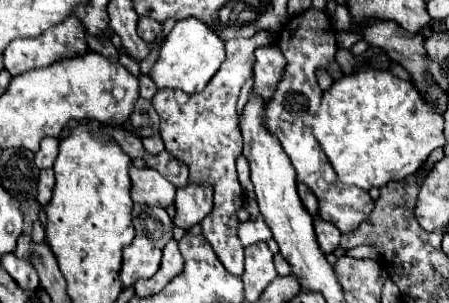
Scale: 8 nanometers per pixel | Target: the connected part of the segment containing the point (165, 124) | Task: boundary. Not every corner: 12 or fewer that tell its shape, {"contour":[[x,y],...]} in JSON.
{"contour":[[268,32],[228,40],[202,92],[158,90],[166,152],[214,188],[202,234],[244,272],[236,102]]}

